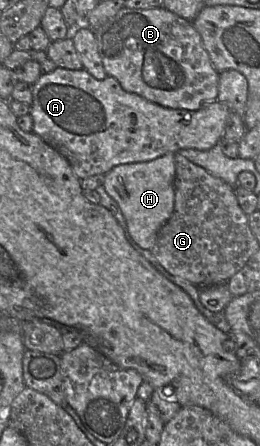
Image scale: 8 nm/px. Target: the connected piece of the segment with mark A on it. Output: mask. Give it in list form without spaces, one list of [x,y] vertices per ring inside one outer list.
[[[57,67],[50,73],[43,73],[32,85],[32,95],[32,132],[63,155],[80,180],[96,174],[104,175],[117,165],[151,161],[181,149],[209,150],[223,138],[227,118],[232,113],[219,101],[206,102],[198,110],[163,107],[125,91],[114,77],[108,75],[98,80],[84,68],[69,70]]]

